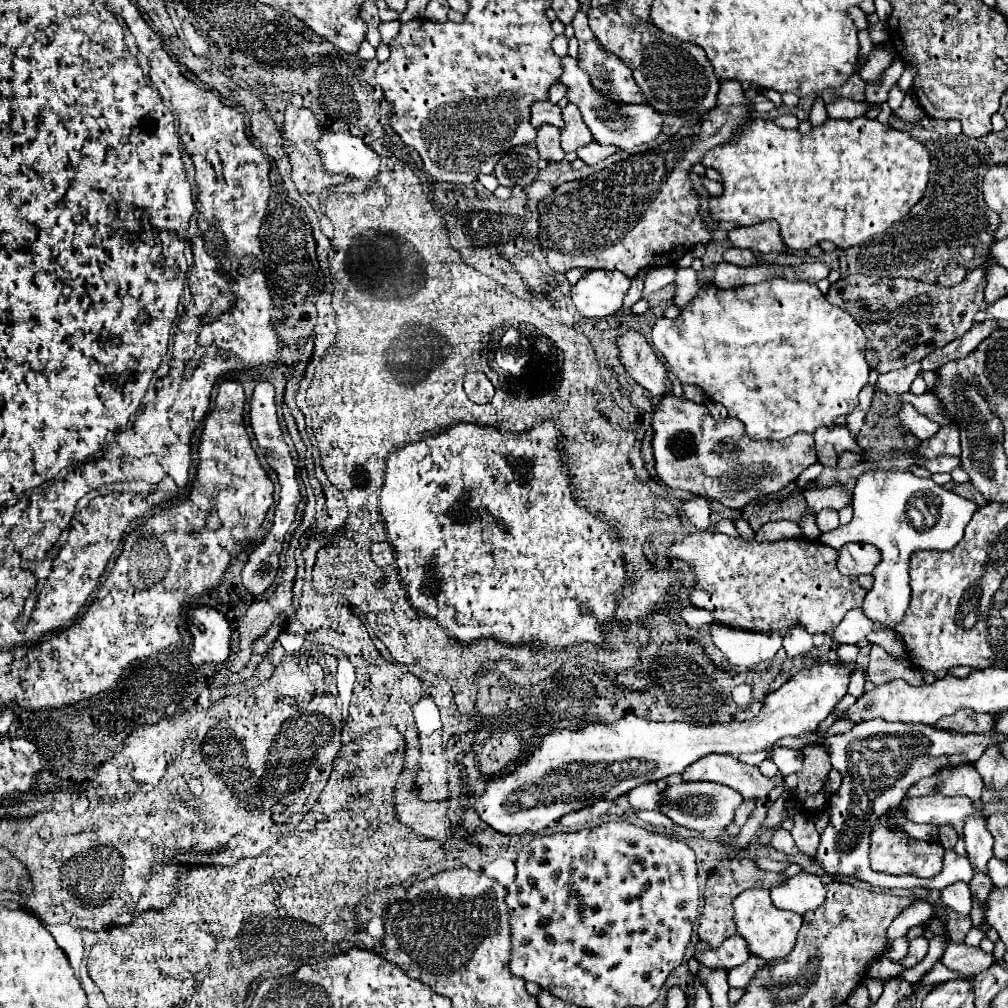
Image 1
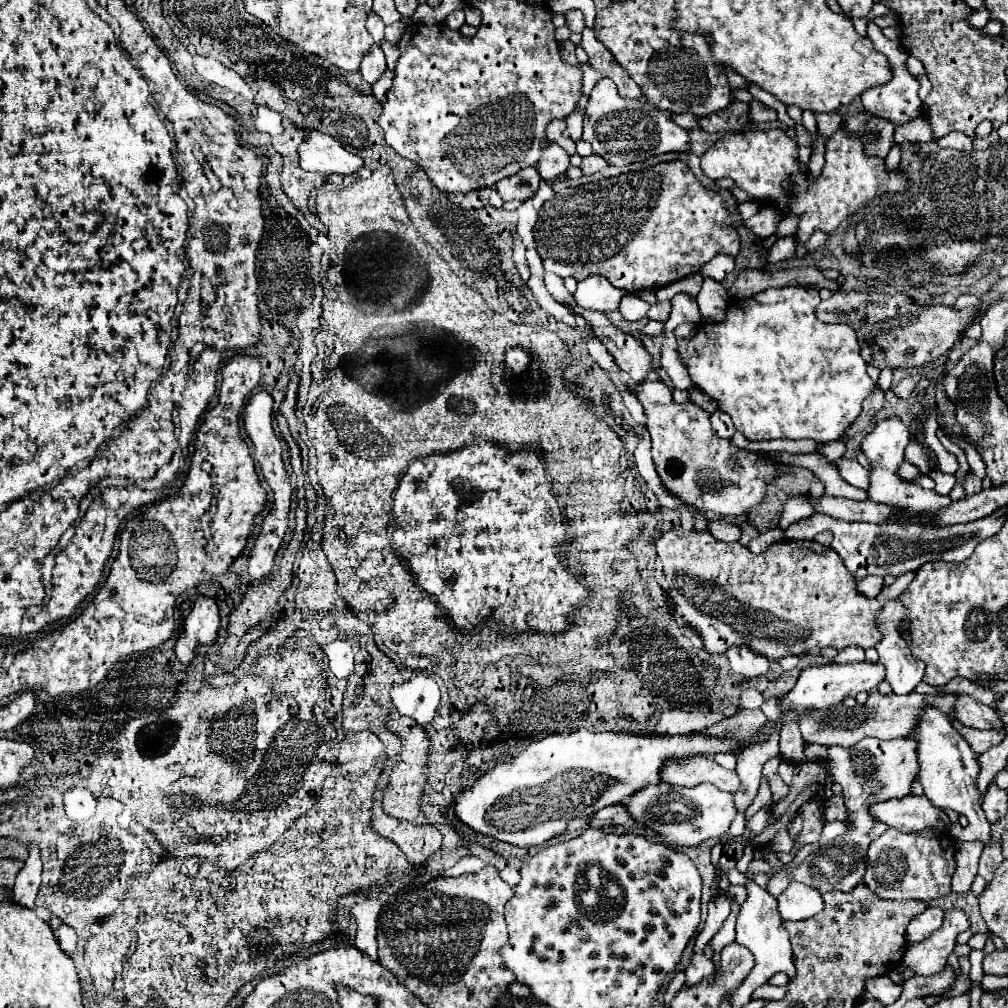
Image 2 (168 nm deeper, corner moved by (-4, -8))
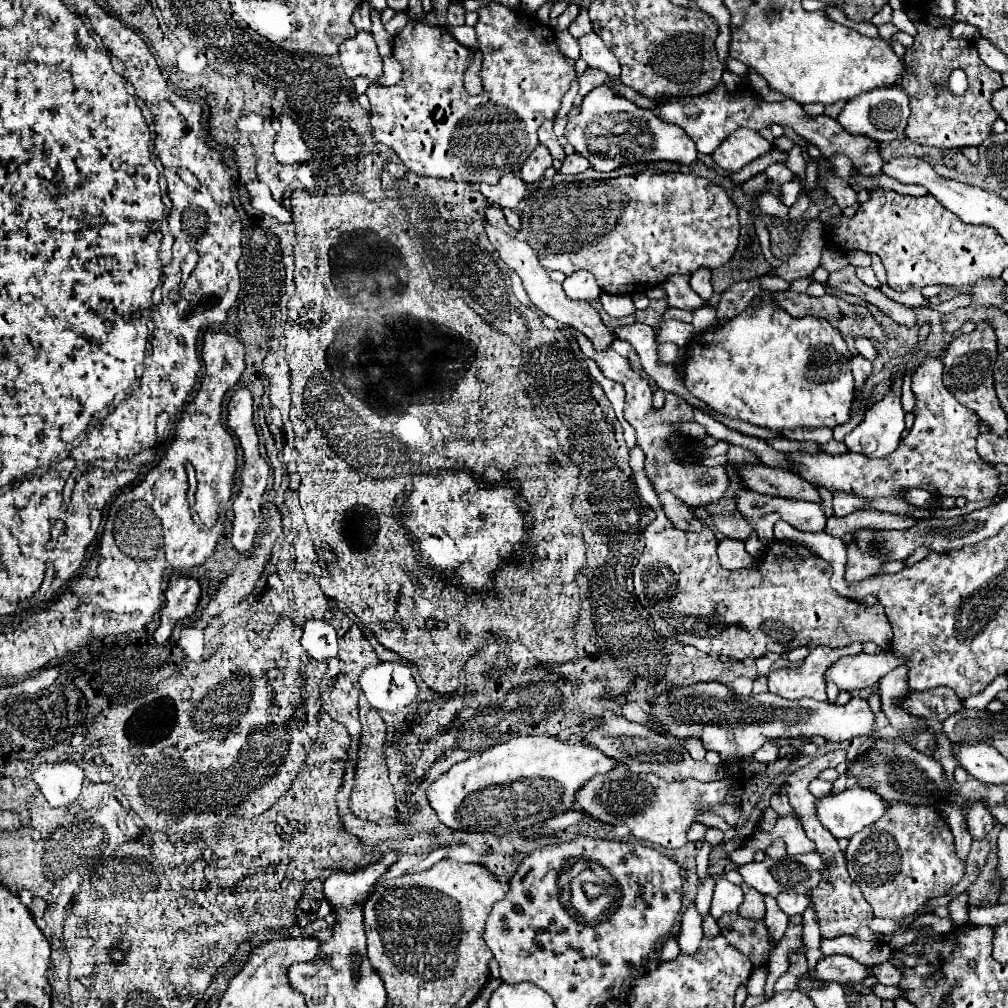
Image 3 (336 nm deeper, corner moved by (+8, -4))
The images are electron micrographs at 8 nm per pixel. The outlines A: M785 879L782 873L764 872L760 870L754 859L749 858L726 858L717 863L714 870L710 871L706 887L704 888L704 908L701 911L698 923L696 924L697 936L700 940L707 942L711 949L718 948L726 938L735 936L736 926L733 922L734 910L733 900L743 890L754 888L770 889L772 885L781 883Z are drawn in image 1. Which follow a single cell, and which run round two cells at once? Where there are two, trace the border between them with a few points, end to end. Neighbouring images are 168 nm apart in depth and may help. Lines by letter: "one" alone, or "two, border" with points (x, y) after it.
A: one

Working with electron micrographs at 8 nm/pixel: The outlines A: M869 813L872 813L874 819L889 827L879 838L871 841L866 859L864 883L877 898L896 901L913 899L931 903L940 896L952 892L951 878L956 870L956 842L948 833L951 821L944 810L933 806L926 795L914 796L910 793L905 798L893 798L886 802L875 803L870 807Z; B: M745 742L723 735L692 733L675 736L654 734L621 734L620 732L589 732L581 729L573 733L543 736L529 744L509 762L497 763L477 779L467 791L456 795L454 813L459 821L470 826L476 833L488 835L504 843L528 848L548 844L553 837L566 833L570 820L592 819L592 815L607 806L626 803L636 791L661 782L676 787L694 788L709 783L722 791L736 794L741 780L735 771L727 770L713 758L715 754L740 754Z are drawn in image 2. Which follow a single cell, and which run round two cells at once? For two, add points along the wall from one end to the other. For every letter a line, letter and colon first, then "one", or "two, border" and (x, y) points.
A: two, border (889, 827), (905, 832), (919, 831), (927, 828), (947, 831)
B: two, border (712, 757), (696, 754), (683, 760), (670, 760), (661, 771), (663, 781)

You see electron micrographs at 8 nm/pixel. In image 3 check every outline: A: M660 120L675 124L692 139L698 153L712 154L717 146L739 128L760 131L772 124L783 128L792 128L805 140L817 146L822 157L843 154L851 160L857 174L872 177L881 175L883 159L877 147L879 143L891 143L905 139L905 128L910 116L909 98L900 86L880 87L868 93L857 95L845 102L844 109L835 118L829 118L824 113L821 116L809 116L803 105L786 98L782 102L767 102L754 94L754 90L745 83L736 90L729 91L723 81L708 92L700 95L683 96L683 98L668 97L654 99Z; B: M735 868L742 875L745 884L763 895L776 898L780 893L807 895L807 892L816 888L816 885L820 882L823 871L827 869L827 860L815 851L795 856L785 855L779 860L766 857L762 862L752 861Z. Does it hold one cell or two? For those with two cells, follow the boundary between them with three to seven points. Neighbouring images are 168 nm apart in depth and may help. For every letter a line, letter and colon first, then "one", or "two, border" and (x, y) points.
A: two, border (837, 119), (849, 133), (869, 137), (876, 144)
B: one

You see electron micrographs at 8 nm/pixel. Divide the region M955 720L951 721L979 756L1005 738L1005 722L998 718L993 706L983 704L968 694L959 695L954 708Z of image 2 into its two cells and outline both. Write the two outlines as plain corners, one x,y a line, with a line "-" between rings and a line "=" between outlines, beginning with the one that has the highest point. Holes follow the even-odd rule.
968,694
959,695
954,708
955,719
962,722
964,726
978,730
1004,730
1005,722
998,718
993,706
983,704
=
951,721
954,729
957,730
968,742
972,751
974,751
975,755
979,756
982,753
986,752
991,746
999,744
1005,738
1004,730
978,730
976,728
971,728
969,726
964,726
962,722

